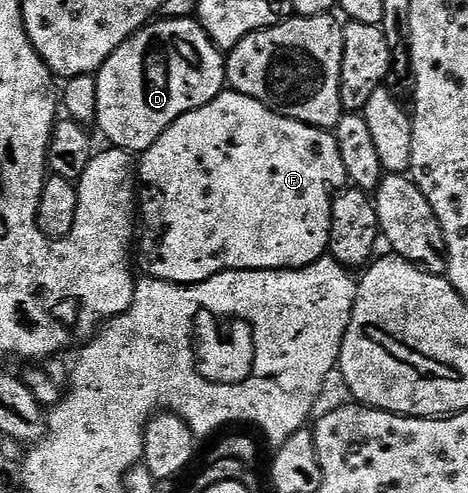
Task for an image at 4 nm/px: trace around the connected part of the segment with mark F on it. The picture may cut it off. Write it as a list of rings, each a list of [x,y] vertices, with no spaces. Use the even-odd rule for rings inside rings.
[[[231,89],[221,91],[218,97],[214,97],[214,101],[210,101],[206,105],[202,105],[198,109],[194,109],[190,113],[186,113],[182,117],[178,117],[178,121],[174,121],[166,129],[166,133],[162,133],[162,137],[158,137],[158,141],[154,141],[154,145],[150,145],[150,149],[142,152],[138,159],[138,234],[134,239],[134,251],[138,256],[140,254],[140,263],[138,259],[138,267],[140,267],[145,276],[154,279],[165,279],[171,283],[201,283],[210,277],[214,277],[223,271],[286,271],[298,267],[308,267],[314,261],[325,258],[328,255],[328,242],[330,241],[330,225],[332,224],[332,200],[334,196],[348,183],[348,174],[346,173],[346,165],[342,165],[342,153],[338,153],[338,141],[335,134],[331,130],[323,127],[311,127],[302,121],[294,121],[290,117],[278,114],[277,111],[271,111],[266,105],[262,105],[262,101],[254,101],[254,97],[246,97],[242,93]]]

